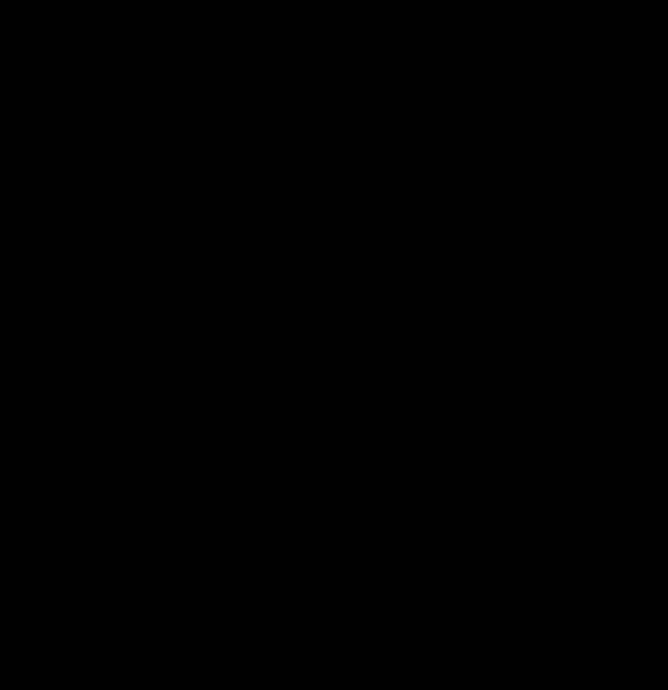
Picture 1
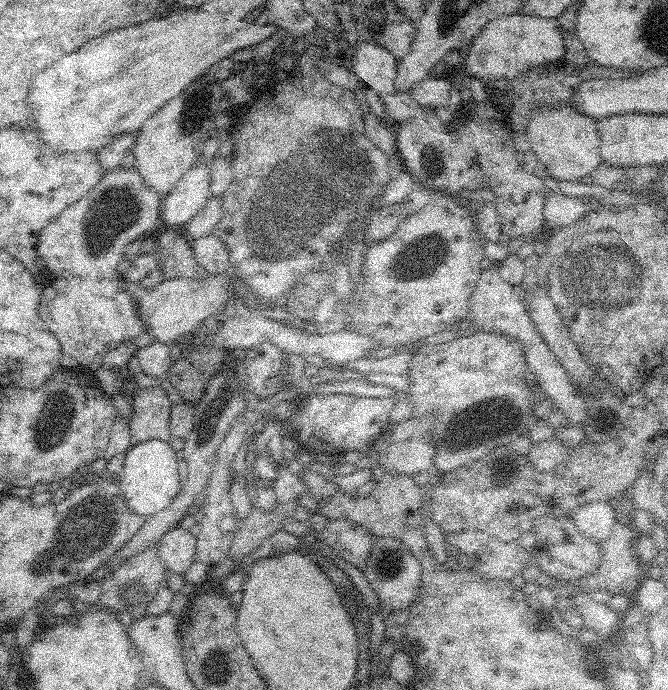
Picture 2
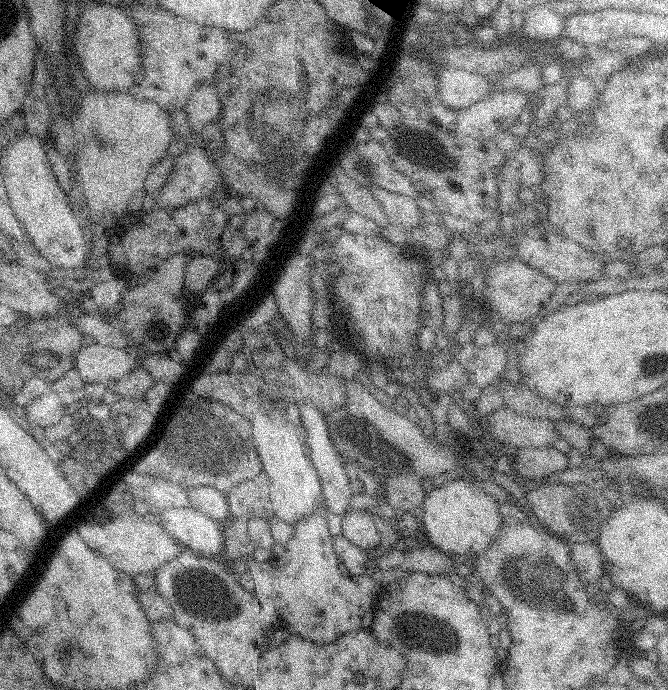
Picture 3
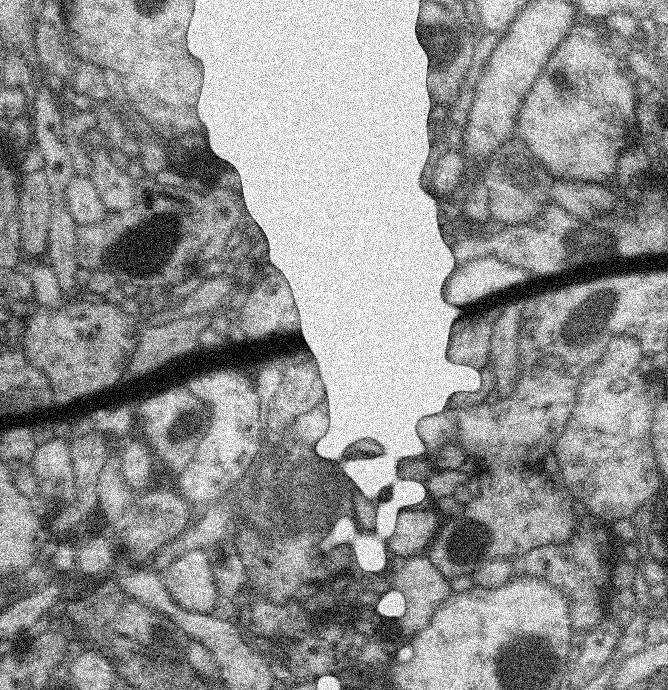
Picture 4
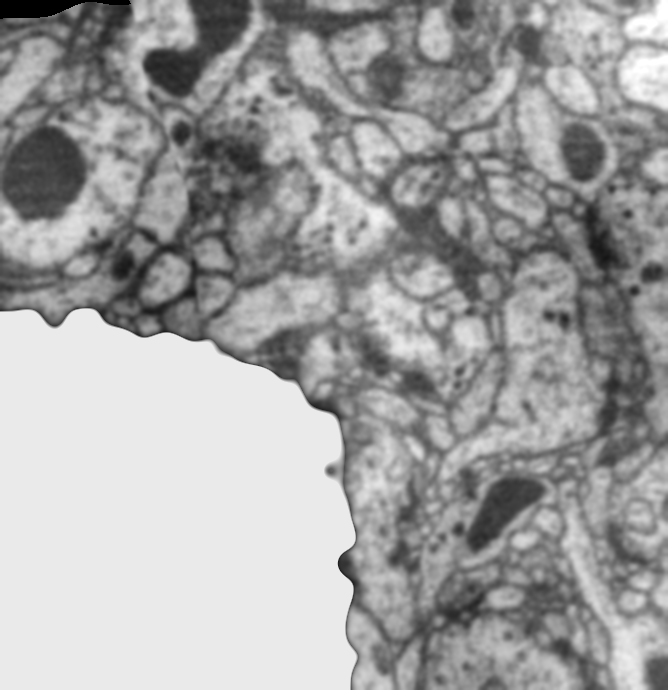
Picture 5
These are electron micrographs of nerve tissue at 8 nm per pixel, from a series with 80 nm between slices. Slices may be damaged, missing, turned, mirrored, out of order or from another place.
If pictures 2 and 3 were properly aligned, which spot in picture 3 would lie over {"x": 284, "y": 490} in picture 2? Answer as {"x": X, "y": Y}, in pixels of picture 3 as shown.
{"x": 462, "y": 352}

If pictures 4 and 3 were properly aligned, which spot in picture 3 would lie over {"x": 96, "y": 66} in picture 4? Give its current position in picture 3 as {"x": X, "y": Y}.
{"x": 596, "y": 100}

